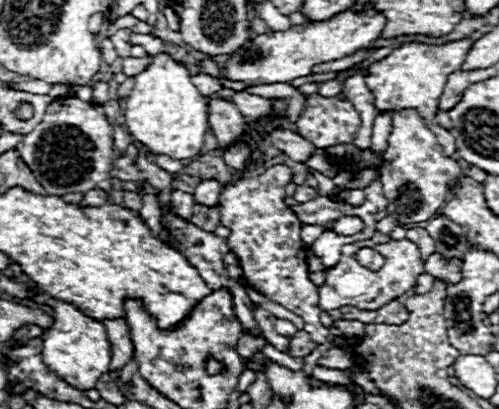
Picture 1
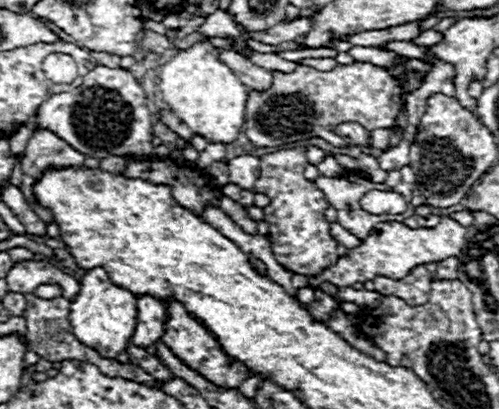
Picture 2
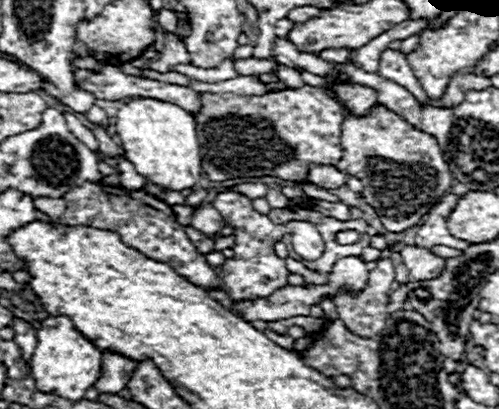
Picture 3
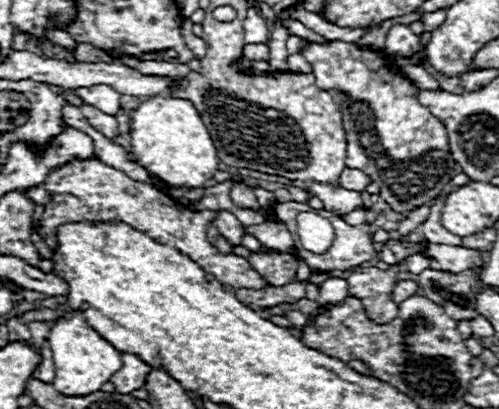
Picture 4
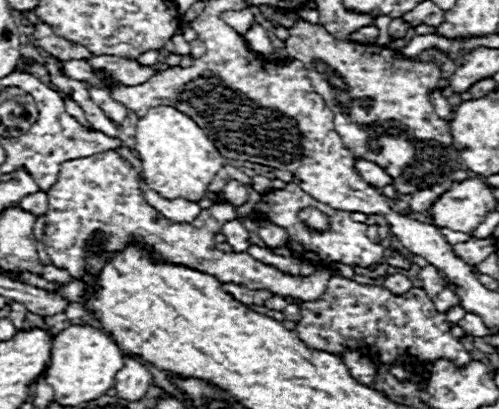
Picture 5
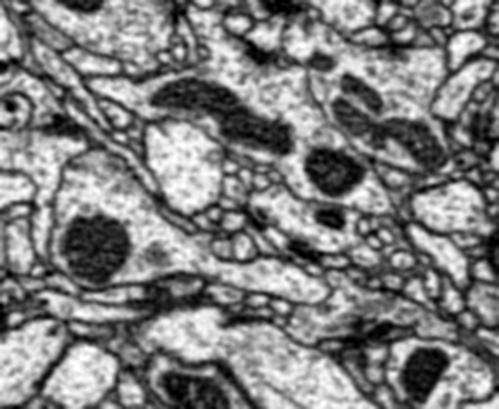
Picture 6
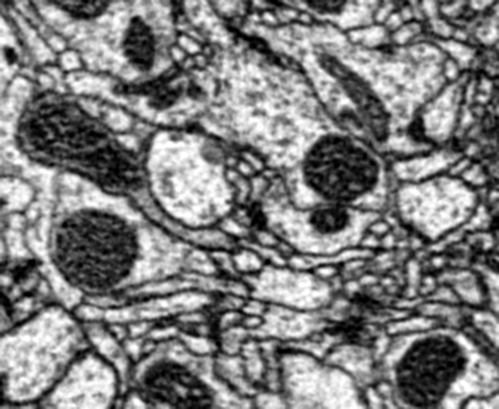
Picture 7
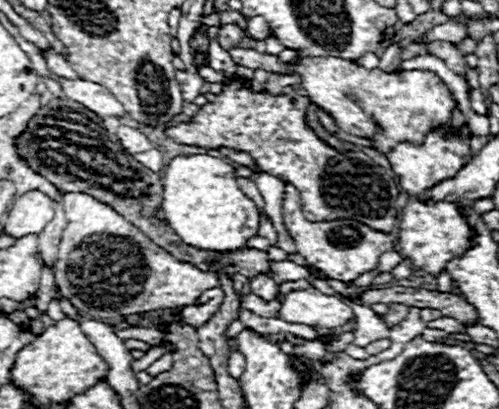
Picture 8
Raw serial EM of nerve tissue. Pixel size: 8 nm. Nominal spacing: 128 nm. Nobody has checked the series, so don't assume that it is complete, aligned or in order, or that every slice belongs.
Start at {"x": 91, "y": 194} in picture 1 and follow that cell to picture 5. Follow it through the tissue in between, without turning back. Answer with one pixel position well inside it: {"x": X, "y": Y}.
{"x": 38, "y": 203}

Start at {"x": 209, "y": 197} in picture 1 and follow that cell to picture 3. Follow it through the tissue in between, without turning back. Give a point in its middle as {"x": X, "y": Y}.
{"x": 206, "y": 220}

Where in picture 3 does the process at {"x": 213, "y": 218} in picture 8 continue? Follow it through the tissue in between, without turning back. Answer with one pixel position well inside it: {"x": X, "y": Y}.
{"x": 160, "y": 142}

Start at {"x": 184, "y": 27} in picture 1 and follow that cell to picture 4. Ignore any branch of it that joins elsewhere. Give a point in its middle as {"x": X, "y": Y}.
{"x": 283, "y": 126}

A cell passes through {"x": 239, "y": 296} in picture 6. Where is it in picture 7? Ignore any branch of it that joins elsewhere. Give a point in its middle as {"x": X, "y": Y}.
{"x": 186, "y": 302}

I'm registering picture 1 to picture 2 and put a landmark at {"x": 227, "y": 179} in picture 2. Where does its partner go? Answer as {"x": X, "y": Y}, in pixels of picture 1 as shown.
{"x": 193, "y": 209}

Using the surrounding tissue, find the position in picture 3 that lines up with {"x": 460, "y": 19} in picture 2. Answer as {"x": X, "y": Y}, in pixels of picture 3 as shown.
{"x": 410, "y": 48}

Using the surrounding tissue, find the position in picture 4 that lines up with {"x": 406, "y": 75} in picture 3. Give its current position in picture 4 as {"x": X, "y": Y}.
{"x": 418, "y": 62}

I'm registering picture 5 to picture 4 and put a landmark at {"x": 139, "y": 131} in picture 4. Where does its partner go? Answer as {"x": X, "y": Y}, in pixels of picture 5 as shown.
{"x": 140, "y": 135}

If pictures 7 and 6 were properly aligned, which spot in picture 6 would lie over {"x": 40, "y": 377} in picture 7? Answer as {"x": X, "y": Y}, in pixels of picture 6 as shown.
{"x": 35, "y": 373}

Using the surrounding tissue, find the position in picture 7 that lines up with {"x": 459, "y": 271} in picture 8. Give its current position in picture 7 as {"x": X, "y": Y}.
{"x": 446, "y": 234}

